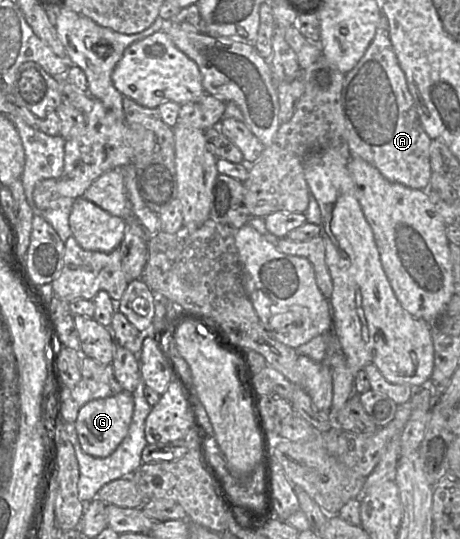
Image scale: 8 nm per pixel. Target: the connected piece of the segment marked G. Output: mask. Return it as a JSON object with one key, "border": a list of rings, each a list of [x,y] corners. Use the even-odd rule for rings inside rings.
{"border":[[[127,391],[86,403],[79,410],[77,419],[74,422],[81,449],[86,454],[96,458],[105,458],[111,455],[126,437],[133,412],[133,394]]]}

